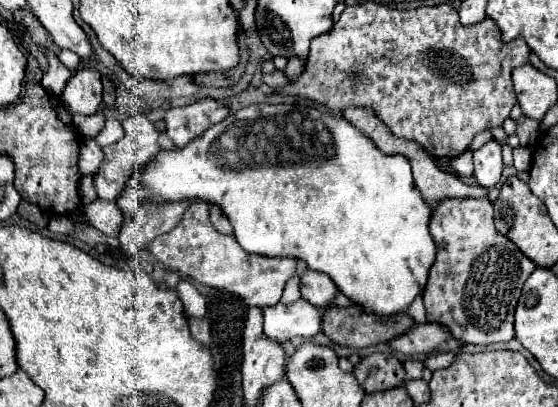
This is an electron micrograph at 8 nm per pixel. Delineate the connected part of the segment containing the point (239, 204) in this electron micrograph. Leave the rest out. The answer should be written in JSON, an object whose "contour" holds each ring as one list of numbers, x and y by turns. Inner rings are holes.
{"contour":[[286,104,240,108,182,150,160,150,150,162,138,166,116,198,116,206,122,218,134,218,146,204,160,206,194,198,216,204,226,214,238,244,248,254,300,258,308,268,328,274,352,304,372,314,406,312,412,300,424,292,428,270,436,260,436,244,430,234,432,210,416,190,408,160,400,154,384,154,348,120,314,108,306,108,306,112]]}

